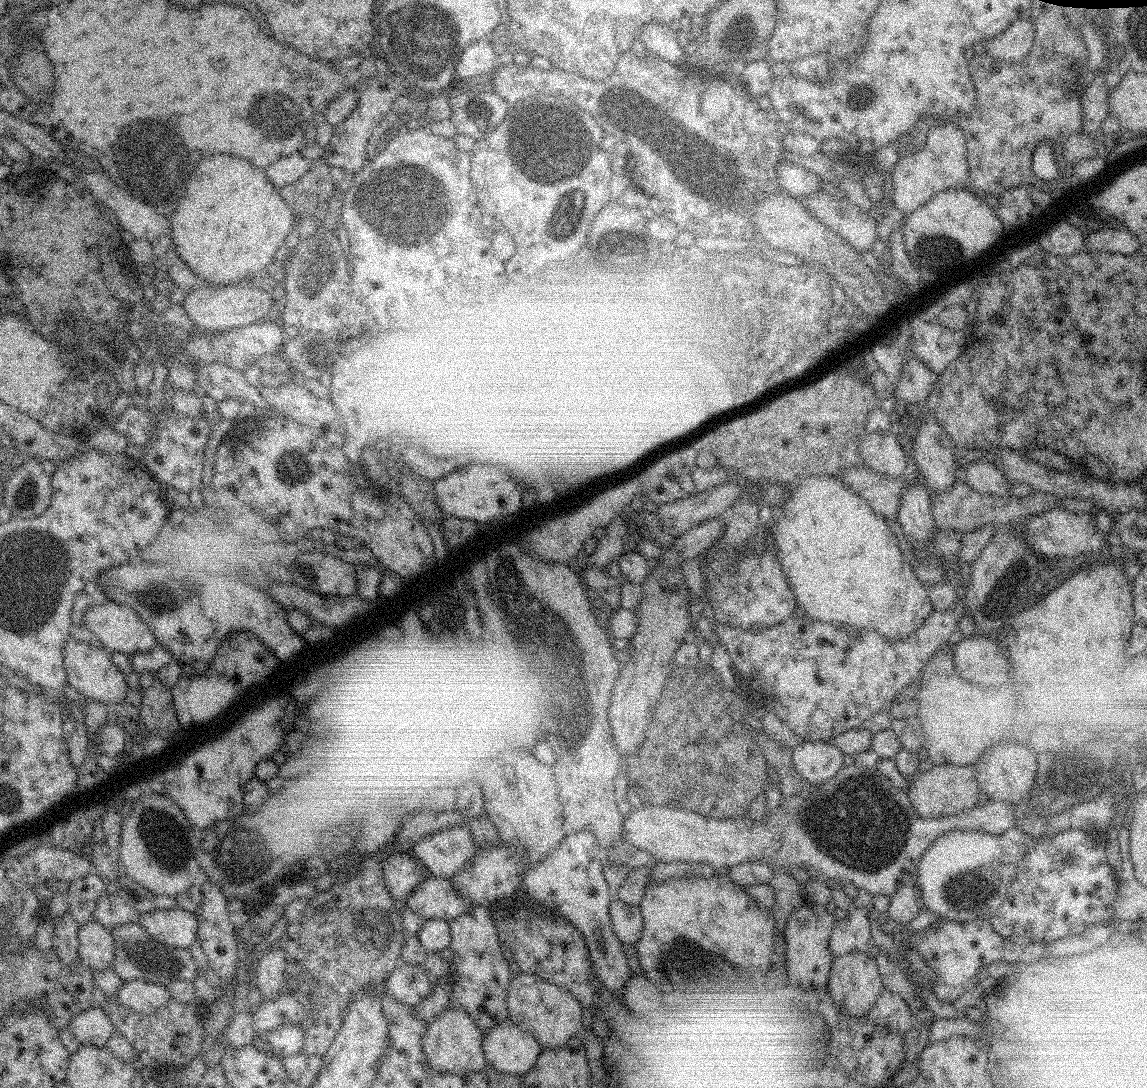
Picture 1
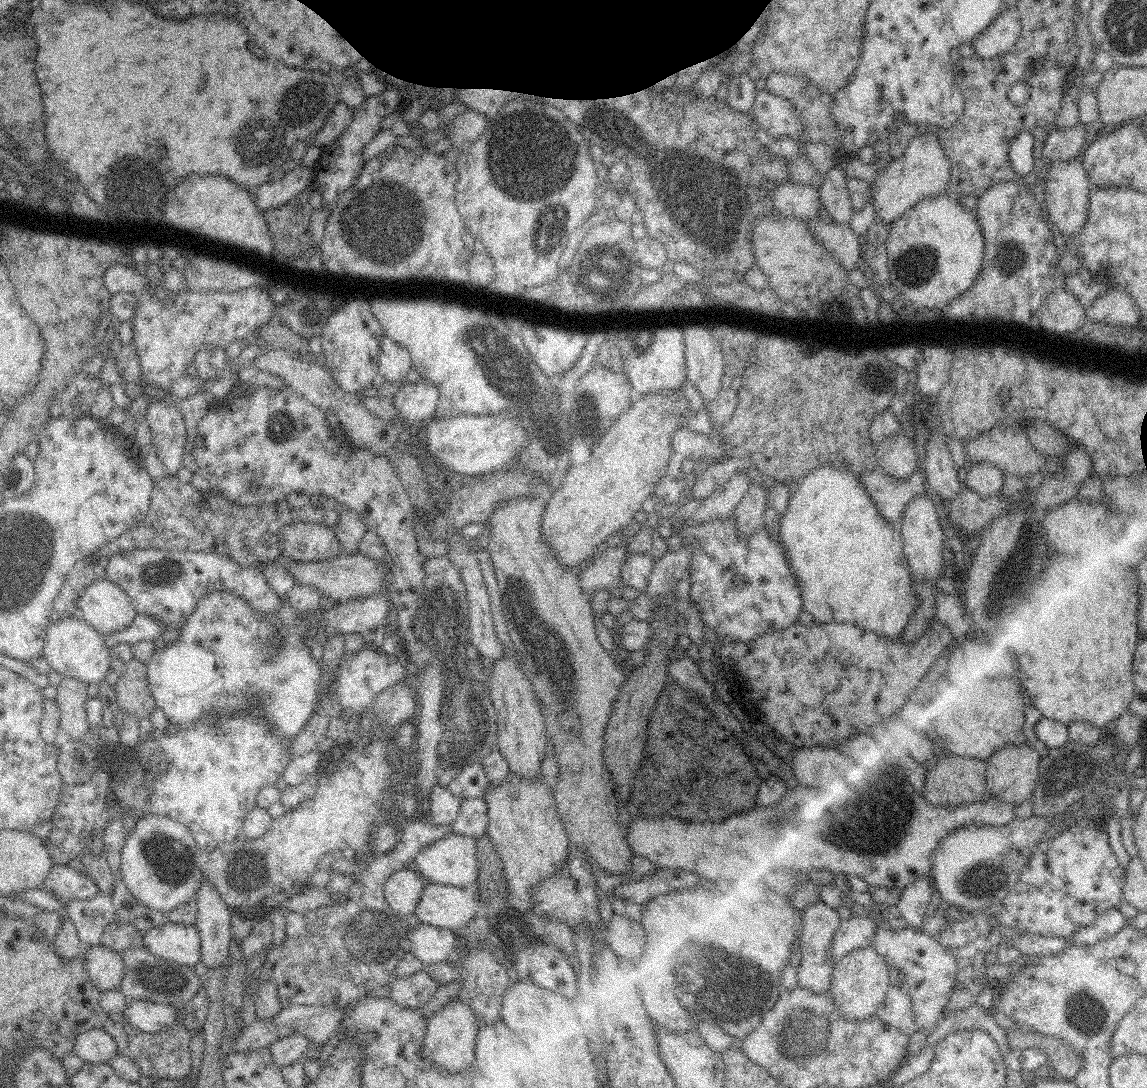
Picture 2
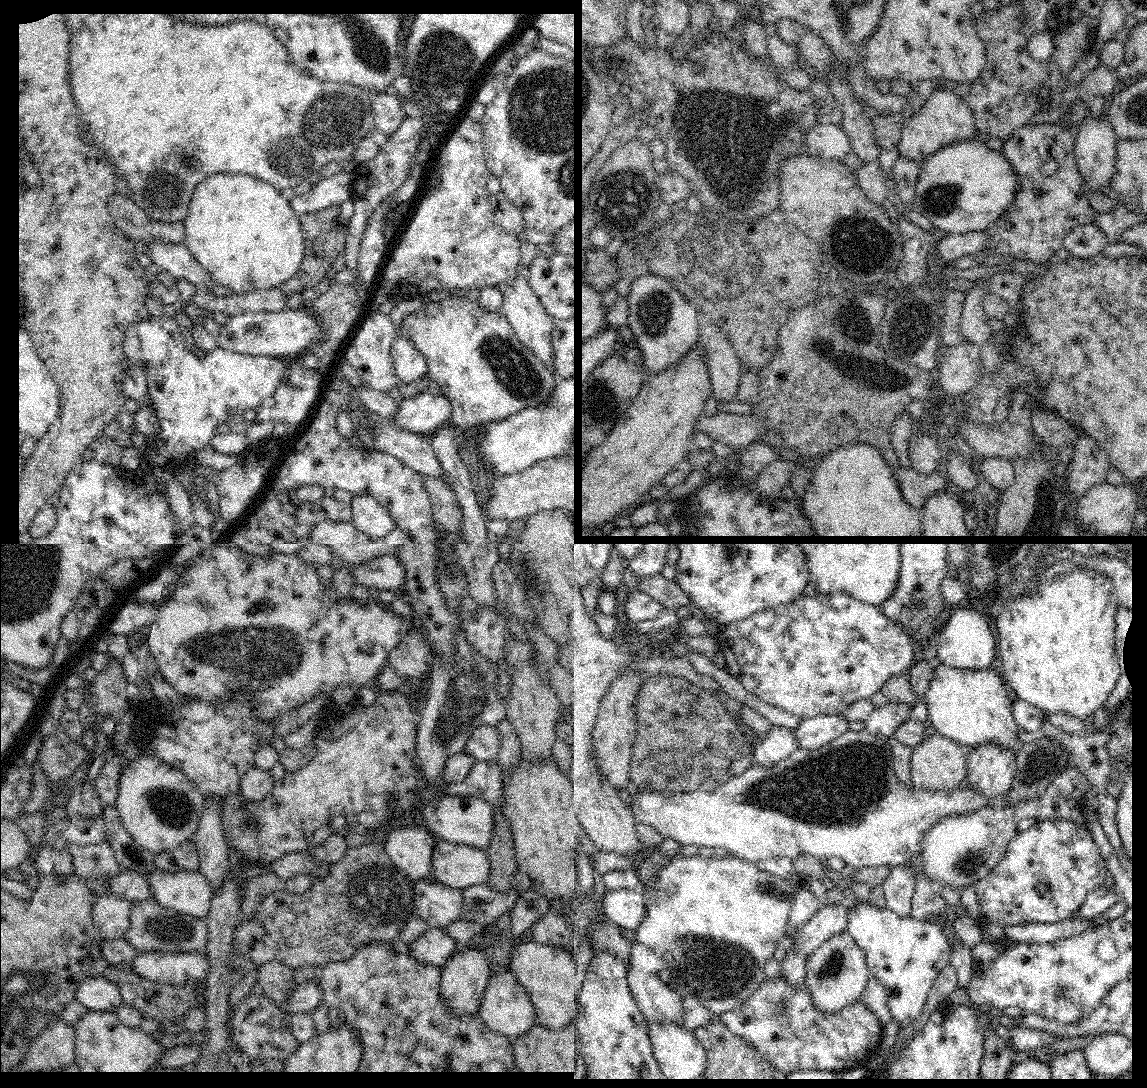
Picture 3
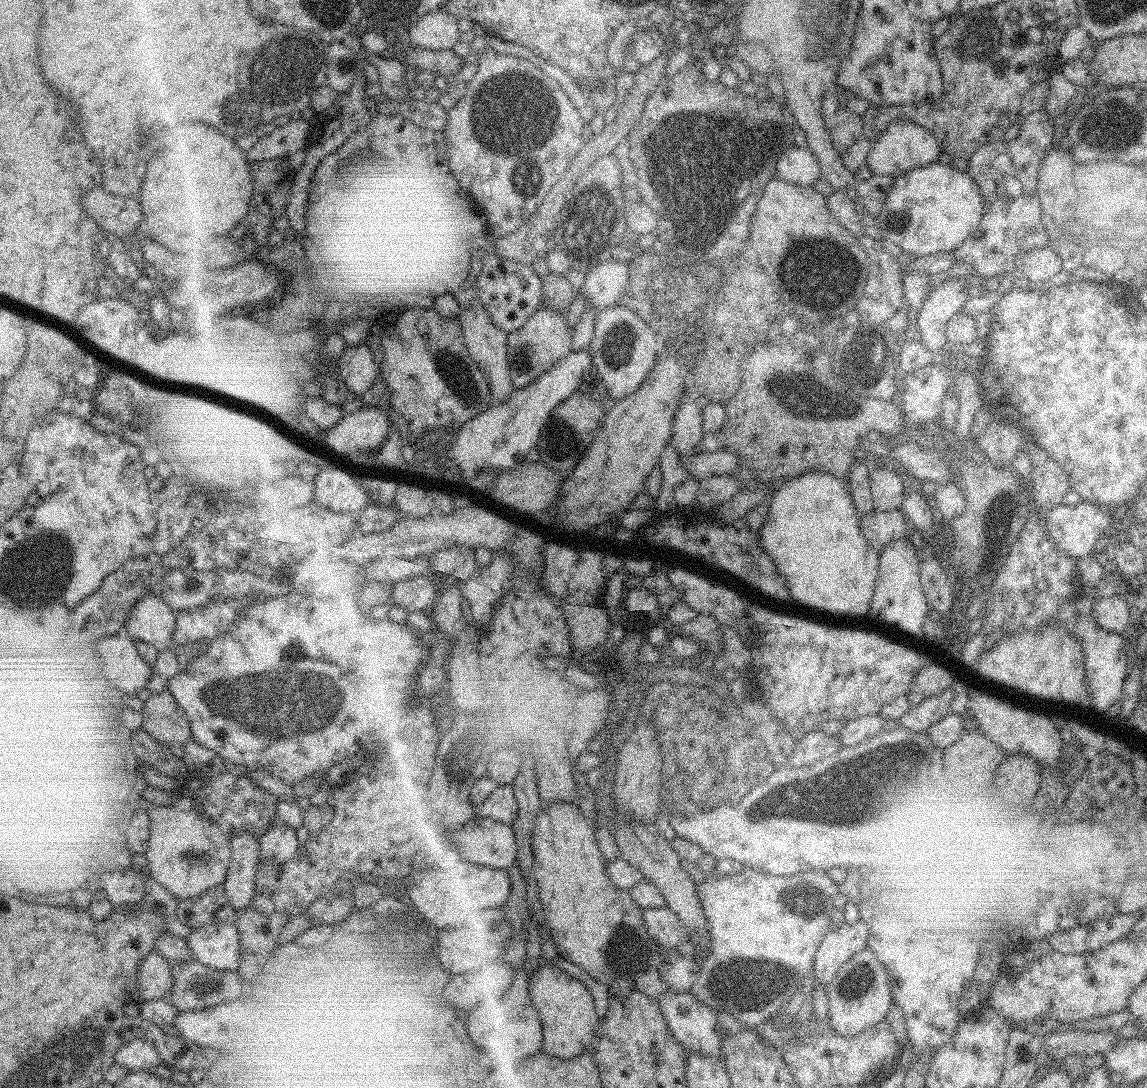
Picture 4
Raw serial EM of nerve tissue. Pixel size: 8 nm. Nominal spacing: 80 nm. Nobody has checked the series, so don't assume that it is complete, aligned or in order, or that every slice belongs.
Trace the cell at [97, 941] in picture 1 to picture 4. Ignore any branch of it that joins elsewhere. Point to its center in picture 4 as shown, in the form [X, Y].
[154, 981]

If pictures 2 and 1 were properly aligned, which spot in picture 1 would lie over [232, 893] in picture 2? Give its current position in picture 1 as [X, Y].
[229, 873]

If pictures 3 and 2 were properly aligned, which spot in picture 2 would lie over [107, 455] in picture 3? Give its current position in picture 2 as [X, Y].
[80, 405]

